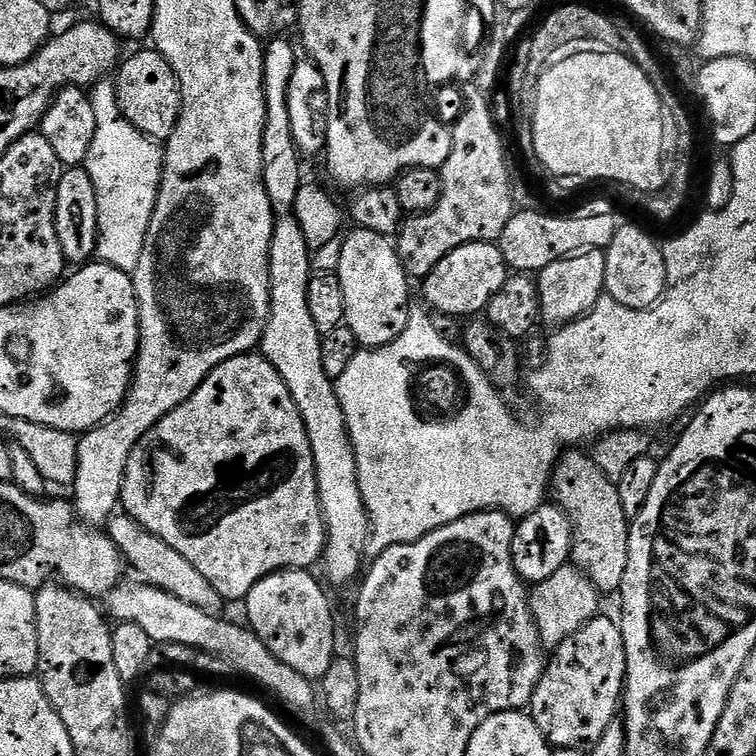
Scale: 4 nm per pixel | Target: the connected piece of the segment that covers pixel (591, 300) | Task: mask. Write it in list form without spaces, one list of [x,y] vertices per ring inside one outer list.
[[[592,248],[589,252],[568,256],[565,260],[550,262],[550,266],[538,273],[536,285],[540,295],[540,314],[545,325],[573,324],[599,302],[600,297],[605,295],[606,258],[605,249]]]

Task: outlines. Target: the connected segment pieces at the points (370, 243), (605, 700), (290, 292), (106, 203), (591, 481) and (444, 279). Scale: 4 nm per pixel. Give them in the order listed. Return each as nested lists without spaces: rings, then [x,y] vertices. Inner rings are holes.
[[[353,227],[351,231],[348,237],[343,237],[345,240],[340,248],[338,269],[342,298],[346,302],[344,323],[354,330],[354,338],[361,349],[381,348],[394,342],[406,326],[410,307],[410,277],[389,237],[374,234],[374,230],[365,228]]]
[[[597,614],[582,630],[570,634],[566,642],[562,642],[547,657],[544,673],[538,682],[532,702],[530,715],[532,721],[542,730],[553,749],[557,748],[583,748],[592,747],[598,738],[610,726],[612,720],[617,719],[622,708],[624,694],[624,679],[626,678],[626,646],[622,638],[622,630],[615,619],[612,620],[605,614]]]
[[[277,215],[276,229],[270,242],[272,305],[264,337],[261,338],[258,348],[270,362],[270,366],[274,366],[278,374],[282,374],[282,382],[286,382],[286,390],[290,390],[294,406],[298,406],[298,414],[302,414],[302,422],[310,438],[326,530],[322,569],[328,575],[327,583],[348,584],[361,575],[368,551],[370,525],[368,511],[360,493],[356,455],[346,426],[344,404],[338,402],[336,385],[322,366],[322,333],[318,326],[314,326],[314,317],[310,315],[308,287],[314,275],[312,256],[313,249],[309,248],[302,234],[302,226],[296,221],[295,215]]]
[[[100,82],[91,89],[96,114],[96,137],[86,161],[86,171],[98,202],[98,242],[96,256],[103,263],[129,274],[142,258],[142,246],[164,173],[164,148],[122,115],[116,85]]]
[[[568,450],[557,459],[550,479],[550,496],[570,518],[572,527],[571,563],[585,572],[601,594],[619,593],[628,561],[630,518],[622,510],[617,483],[599,469],[591,455]]]
[[[495,243],[467,244],[458,246],[428,276],[423,277],[424,296],[429,309],[441,312],[444,316],[464,316],[472,318],[487,309],[490,298],[502,290],[510,275],[508,263],[502,258],[499,247]]]

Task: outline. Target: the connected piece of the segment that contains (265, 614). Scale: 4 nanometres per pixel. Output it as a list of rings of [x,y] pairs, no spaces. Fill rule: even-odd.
[[[302,568],[271,572],[254,586],[254,590],[250,590],[242,608],[248,615],[247,627],[266,644],[266,649],[278,658],[278,662],[286,662],[290,670],[298,670],[298,674],[318,682],[326,670],[330,670],[330,662],[336,659],[338,649],[332,604],[324,593],[325,585],[320,585],[312,574]]]

